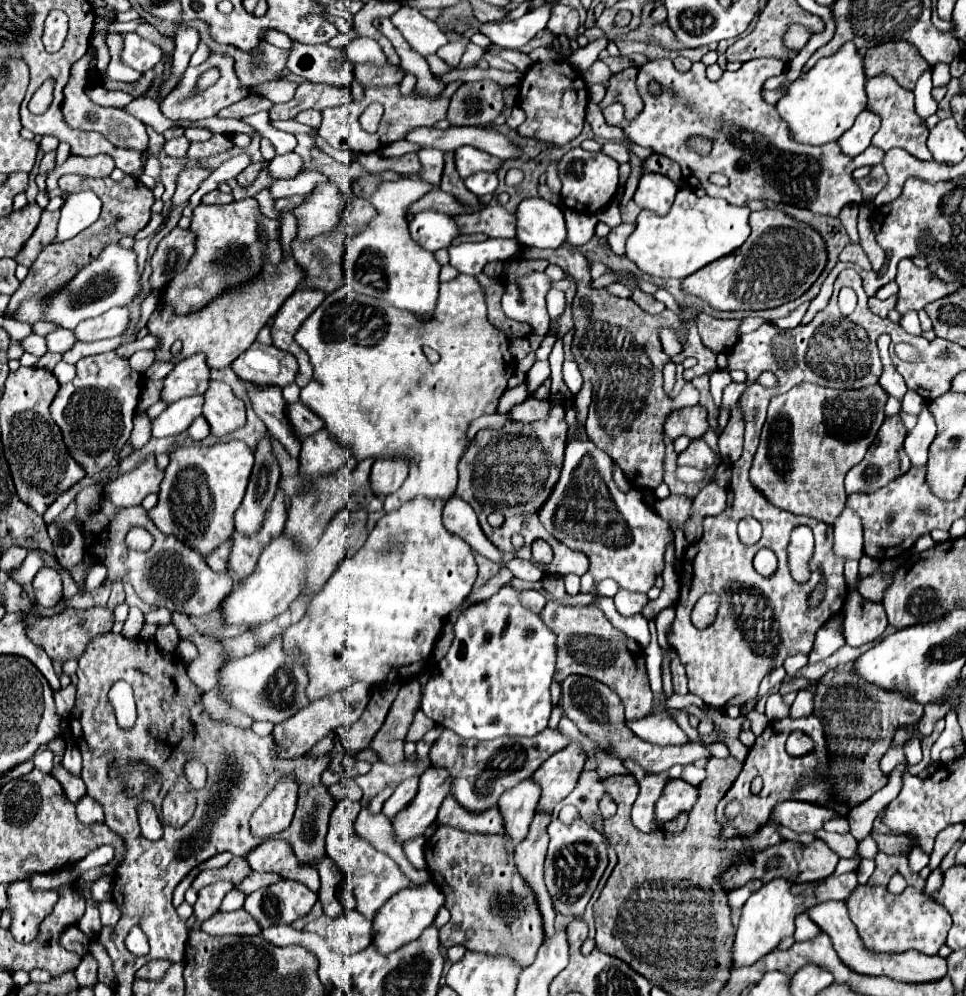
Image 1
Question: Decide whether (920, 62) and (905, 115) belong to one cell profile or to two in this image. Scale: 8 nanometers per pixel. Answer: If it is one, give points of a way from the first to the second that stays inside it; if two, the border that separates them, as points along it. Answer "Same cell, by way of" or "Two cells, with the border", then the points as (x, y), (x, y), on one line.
Two cells, with the border (867, 79), (877, 77), (878, 75), (886, 74), (887, 76), (893, 77), (904, 89), (913, 90)

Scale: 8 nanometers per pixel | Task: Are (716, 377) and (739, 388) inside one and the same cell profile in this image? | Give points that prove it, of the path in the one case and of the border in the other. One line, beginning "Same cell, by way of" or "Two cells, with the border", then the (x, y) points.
Two cells, with the border (721, 404), (724, 389), (732, 382)

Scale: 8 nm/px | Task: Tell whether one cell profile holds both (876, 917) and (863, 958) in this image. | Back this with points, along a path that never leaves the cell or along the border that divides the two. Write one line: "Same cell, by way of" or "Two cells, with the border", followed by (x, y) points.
Two cells, with the border (846, 900), (850, 919), (856, 925), (856, 929), (868, 949), (882, 953), (916, 950), (926, 955), (938, 955)

